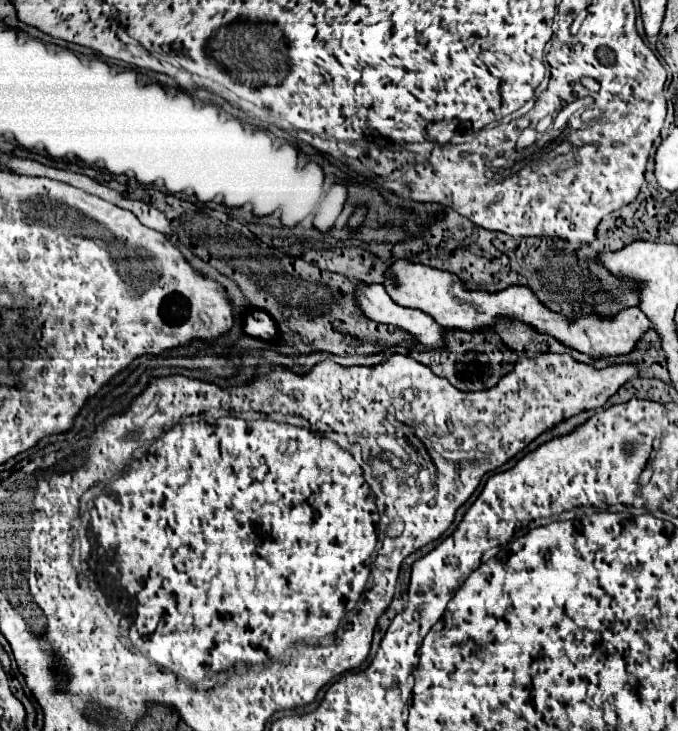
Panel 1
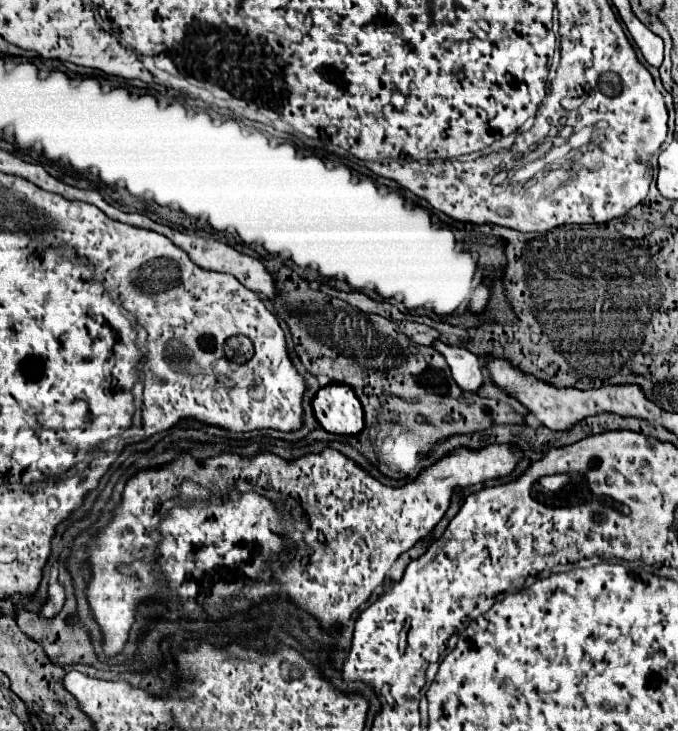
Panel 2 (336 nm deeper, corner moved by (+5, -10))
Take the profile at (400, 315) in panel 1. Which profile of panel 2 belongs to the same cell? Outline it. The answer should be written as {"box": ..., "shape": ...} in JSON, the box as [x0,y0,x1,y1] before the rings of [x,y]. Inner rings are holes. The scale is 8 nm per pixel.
{"box":[433,340,483,392],"shape":[[[441,340],[433,342],[433,348],[445,358],[445,362],[449,364],[455,382],[469,392],[477,392],[479,386],[483,384],[483,372],[479,370],[479,362],[477,356],[471,354],[465,348],[457,348],[457,346],[449,346]]]}

